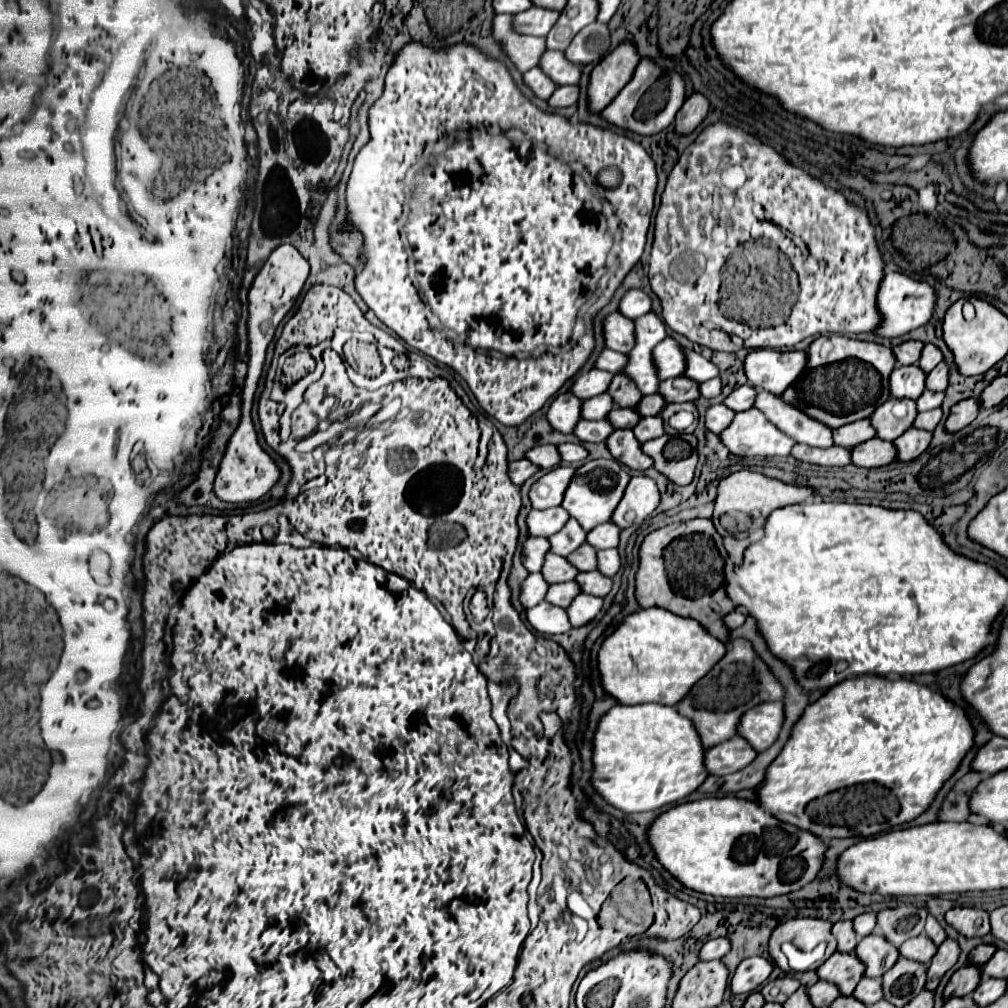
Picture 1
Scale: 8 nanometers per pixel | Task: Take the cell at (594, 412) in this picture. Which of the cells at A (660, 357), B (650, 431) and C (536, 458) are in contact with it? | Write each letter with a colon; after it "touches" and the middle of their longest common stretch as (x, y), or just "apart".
A: apart
B: apart
C: apart

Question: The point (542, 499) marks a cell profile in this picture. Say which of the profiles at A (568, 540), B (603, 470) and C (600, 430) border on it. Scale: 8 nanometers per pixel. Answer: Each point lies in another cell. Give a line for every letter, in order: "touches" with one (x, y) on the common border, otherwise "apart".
A: apart
B: touches (566, 485)
C: apart

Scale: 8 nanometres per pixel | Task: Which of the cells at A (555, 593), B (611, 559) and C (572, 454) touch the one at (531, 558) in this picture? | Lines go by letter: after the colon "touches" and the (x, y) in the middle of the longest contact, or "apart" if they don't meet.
A: apart
B: apart
C: apart

